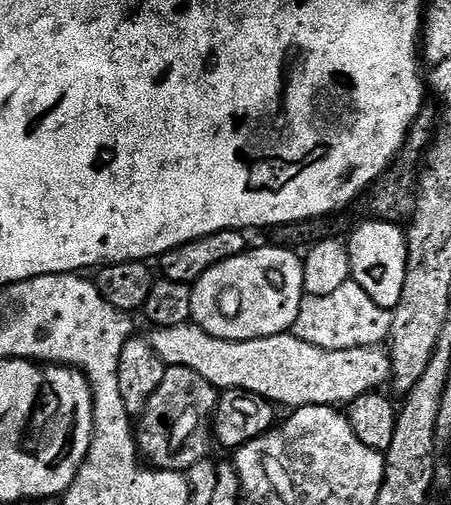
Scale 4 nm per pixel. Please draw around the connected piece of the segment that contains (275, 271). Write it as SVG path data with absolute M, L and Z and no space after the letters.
M252 247L203 273L192 285L195 324L227 341L249 341L289 332L306 296L304 261L288 250L291 248L280 248L284 249Z

